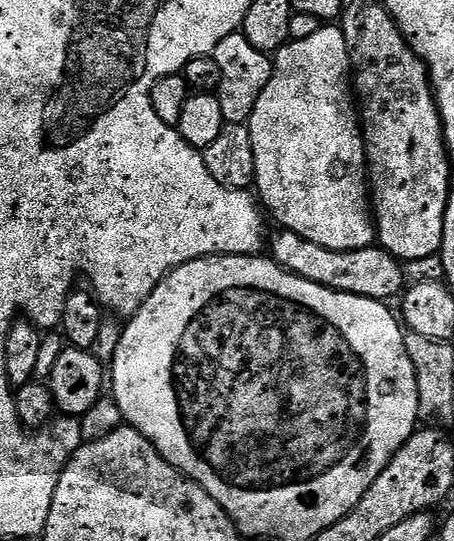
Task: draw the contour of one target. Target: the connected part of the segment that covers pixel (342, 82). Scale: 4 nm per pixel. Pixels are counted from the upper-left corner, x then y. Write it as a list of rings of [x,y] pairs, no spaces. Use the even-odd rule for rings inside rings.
[[[317,26],[310,36],[290,39],[288,44],[279,49],[273,60],[273,76],[267,82],[263,94],[259,94],[259,102],[255,102],[255,110],[247,121],[247,127],[253,139],[255,150],[255,192],[260,203],[278,220],[280,227],[287,232],[294,232],[307,242],[315,242],[315,246],[327,246],[327,250],[340,252],[354,252],[360,248],[372,248],[377,240],[377,225],[375,213],[371,207],[371,185],[367,171],[367,157],[365,155],[365,133],[359,119],[359,108],[355,103],[355,88],[351,83],[351,65],[349,63],[349,47],[347,38],[340,26]]]

